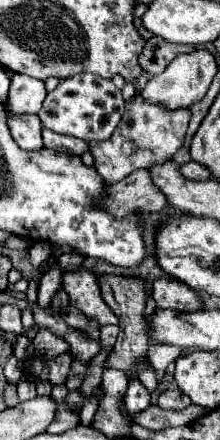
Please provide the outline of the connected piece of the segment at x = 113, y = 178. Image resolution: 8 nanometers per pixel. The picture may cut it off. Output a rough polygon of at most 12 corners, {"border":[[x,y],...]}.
{"border":[[125,103],[113,137],[89,143],[105,183],[169,161],[189,109]]}

